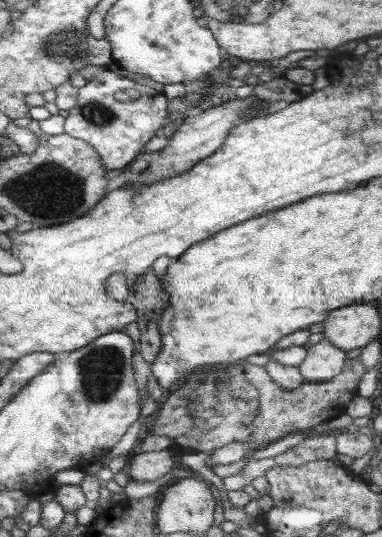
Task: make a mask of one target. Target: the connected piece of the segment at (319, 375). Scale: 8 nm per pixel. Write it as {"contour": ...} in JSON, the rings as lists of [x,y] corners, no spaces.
{"contour":[[[325,338],[310,348],[307,360],[300,367],[307,382],[324,383],[345,372],[347,358],[347,351],[337,348],[331,340]]]}

